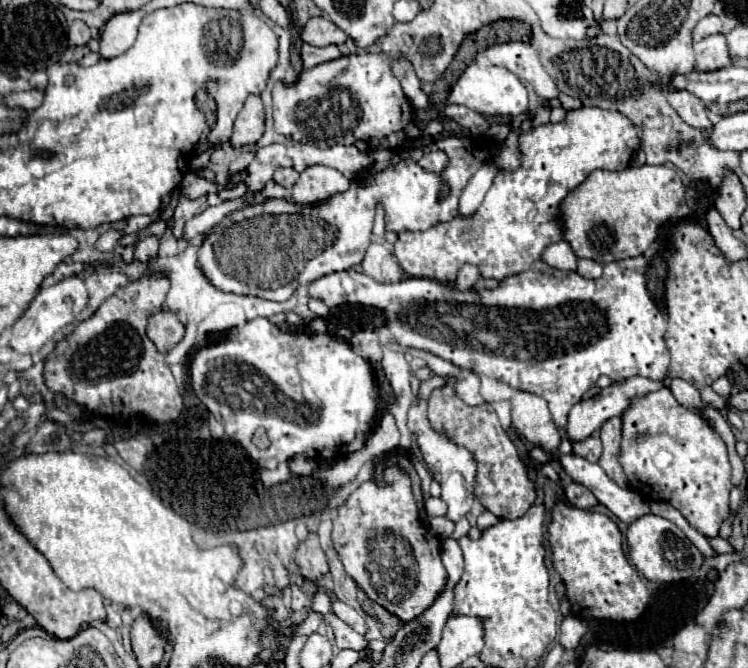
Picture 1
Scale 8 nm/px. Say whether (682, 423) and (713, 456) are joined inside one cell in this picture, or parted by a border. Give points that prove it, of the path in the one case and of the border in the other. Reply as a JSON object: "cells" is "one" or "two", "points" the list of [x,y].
{"cells":"one","points":[[702,432],[715,452]]}

